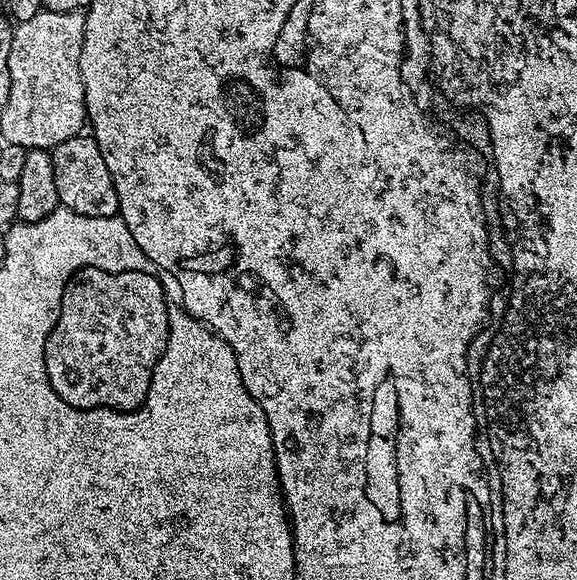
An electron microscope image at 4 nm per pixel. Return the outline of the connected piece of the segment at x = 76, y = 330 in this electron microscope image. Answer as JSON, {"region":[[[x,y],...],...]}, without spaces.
{"region":[[[83,268],[66,283],[60,313],[44,345],[45,370],[52,389],[76,409],[117,409],[133,412],[150,390],[151,375],[169,342],[169,315],[162,283],[147,269]]]}

